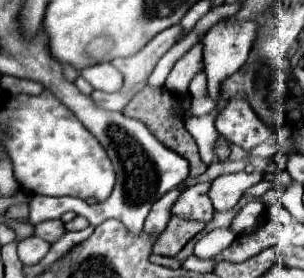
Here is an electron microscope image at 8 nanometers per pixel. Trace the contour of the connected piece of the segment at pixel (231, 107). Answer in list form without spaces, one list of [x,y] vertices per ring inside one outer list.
[[[231,100],[227,108],[217,116],[215,128],[231,144],[241,146],[243,150],[251,150],[271,136],[271,130],[259,120],[259,116],[245,100]]]

